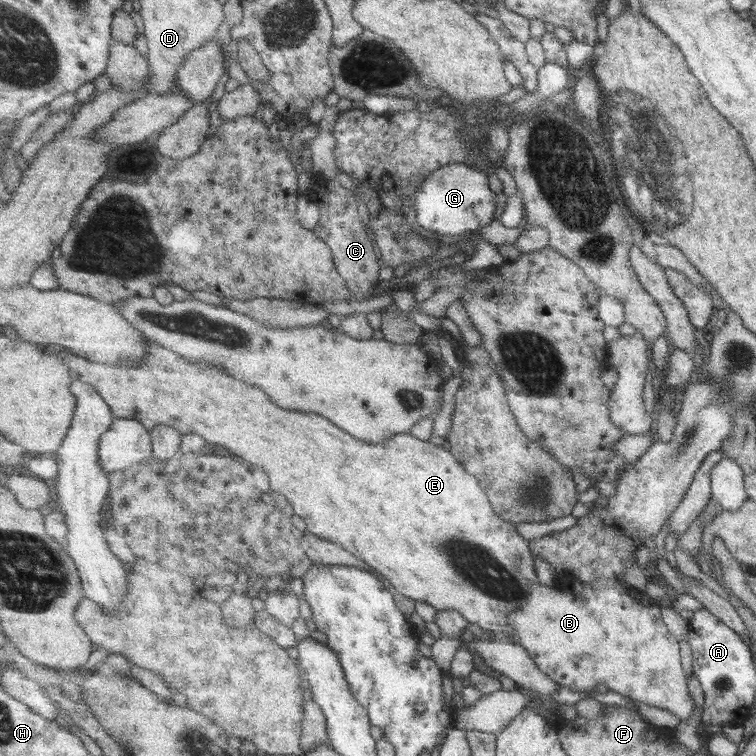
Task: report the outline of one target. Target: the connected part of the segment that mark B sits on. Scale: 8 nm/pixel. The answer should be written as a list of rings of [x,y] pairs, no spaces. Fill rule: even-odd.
[[[598,577],[592,584],[585,584],[584,590],[585,592],[578,596],[572,586],[562,586],[562,588],[558,588],[558,586],[545,586],[539,581],[538,583],[532,583],[532,595],[530,595],[526,604],[522,605],[522,608],[518,609],[518,611],[510,613],[509,624],[514,626],[517,635],[513,640],[522,644],[522,646],[530,652],[532,658],[534,658],[534,662],[538,664],[538,668],[540,668],[542,672],[549,674],[550,677],[561,685],[570,687],[572,691],[597,691],[600,684],[606,684],[610,691],[620,694],[621,696],[629,697],[636,702],[644,702],[644,704],[648,704],[651,707],[656,706],[656,708],[669,710],[672,714],[680,718],[680,722],[689,718],[695,709],[694,700],[692,700],[686,685],[687,678],[684,670],[682,670],[680,662],[678,641],[669,631],[665,621],[662,620],[660,604],[644,592],[640,592],[636,590],[636,588],[631,587],[628,583],[614,579],[606,579],[606,577]]]

